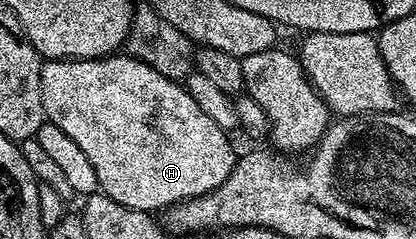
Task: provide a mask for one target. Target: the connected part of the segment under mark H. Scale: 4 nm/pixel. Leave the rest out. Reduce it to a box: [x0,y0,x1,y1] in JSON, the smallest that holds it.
[41,55,238,215]

